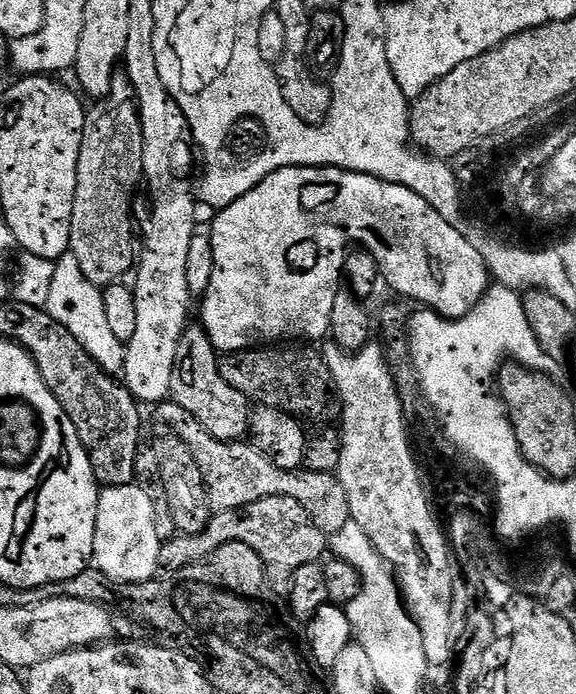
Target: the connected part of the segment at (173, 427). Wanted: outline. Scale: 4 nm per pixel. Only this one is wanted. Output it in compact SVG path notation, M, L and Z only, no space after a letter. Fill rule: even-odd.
M174 402L161 403L155 410L157 418L168 424L167 431L180 438L198 462L213 513L236 512L262 498L289 496L304 507L314 526L318 526L318 530L322 530L327 537L350 523L350 502L346 502L346 490L342 490L339 475L307 470L278 470L278 466L271 464L251 443L214 438L186 410L182 410L182 406ZM223 456L228 460L223 460Z

